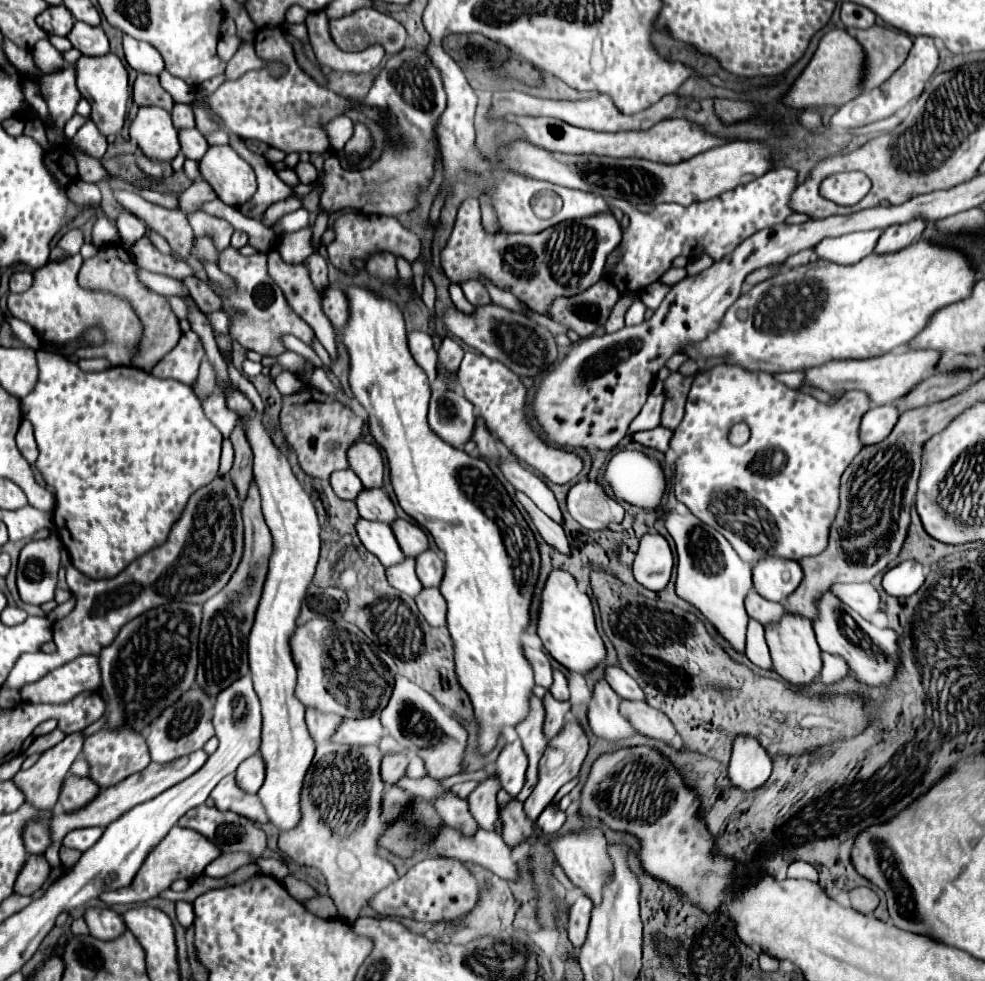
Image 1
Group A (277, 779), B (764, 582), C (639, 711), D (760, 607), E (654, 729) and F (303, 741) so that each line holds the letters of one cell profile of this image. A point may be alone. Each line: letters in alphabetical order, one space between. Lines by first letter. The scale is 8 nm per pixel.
A F
B
C E
D

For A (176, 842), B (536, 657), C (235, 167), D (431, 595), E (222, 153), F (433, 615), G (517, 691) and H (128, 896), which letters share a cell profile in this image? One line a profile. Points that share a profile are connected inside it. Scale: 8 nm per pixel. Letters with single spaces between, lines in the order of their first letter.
A H
B
C E
D F
G

